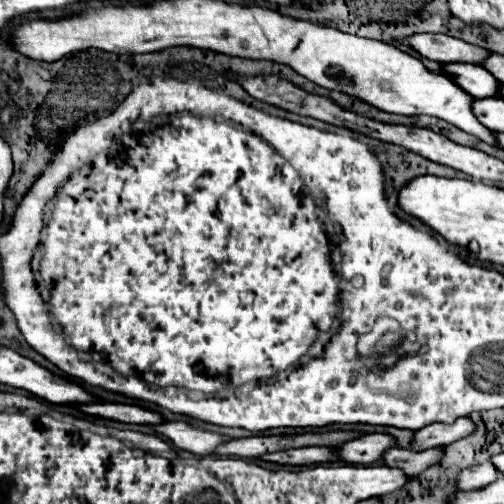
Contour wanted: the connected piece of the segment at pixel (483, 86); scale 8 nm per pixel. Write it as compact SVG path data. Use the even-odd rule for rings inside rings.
M446 64L444 72L474 98L498 96L498 80L478 64Z

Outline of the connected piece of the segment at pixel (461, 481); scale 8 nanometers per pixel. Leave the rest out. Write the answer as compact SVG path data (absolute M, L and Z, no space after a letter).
M488 462L476 464L472 468L466 468L458 472L456 476L456 488L458 490L478 490L480 486L486 486L498 478L498 470L490 466Z

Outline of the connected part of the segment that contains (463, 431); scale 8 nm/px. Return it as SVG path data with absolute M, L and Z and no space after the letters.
M458 418L454 424L428 424L414 432L414 438L410 442L410 450L420 452L436 446L446 446L462 436L468 436L474 430L474 424L470 418Z

